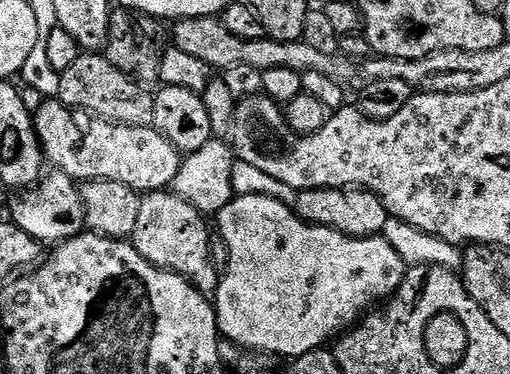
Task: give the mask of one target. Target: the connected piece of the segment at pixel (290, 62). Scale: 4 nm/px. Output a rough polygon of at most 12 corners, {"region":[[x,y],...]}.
{"region":[[217,16],[183,18],[175,47],[214,70],[319,70],[338,82],[358,65],[302,39],[235,38]]}

